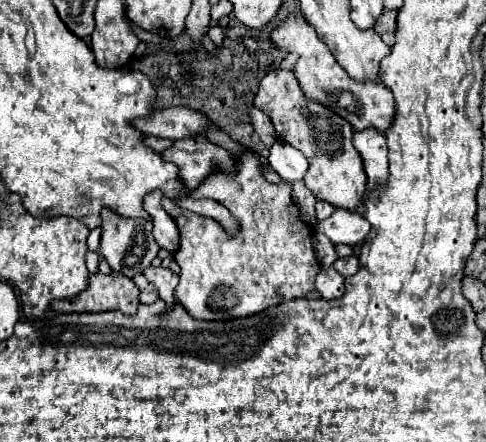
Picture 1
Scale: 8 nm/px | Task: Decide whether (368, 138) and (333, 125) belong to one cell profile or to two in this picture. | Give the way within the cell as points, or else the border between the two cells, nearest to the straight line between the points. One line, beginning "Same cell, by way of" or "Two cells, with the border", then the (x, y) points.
Two cells, with the border (354, 130), (352, 134), (353, 145), (355, 146), (355, 149), (361, 154), (364, 170), (368, 177), (367, 190), (365, 192), (366, 195)

